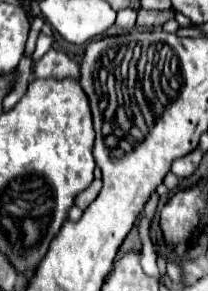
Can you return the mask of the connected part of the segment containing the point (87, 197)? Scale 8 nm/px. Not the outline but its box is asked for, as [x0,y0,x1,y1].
[76,179,102,209]

